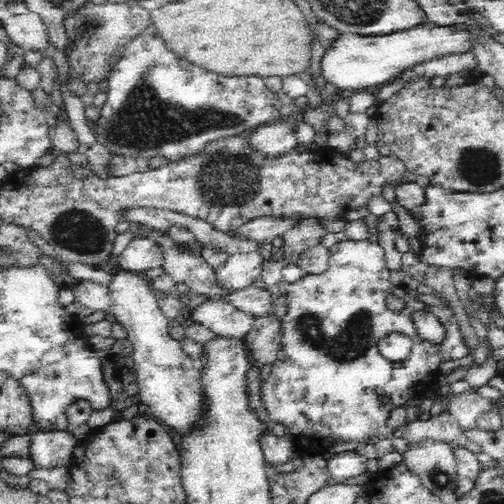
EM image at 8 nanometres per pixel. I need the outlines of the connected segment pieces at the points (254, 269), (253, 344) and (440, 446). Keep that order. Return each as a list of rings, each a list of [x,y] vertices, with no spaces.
[[[258,250],[244,254],[232,254],[226,260],[225,266],[216,268],[219,284],[235,292],[251,286],[262,275],[267,254]]]
[[[274,313],[258,317],[252,330],[244,337],[252,364],[260,368],[266,364],[272,365],[281,347],[280,338],[282,318],[278,318]]]
[[[422,440],[407,444],[403,465],[415,474],[422,484],[440,497],[441,493],[454,492],[456,484],[456,457],[450,443]]]

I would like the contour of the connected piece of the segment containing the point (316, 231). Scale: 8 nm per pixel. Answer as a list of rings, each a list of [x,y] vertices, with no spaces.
[[[319,217],[298,221],[282,235],[283,259],[286,263],[295,262],[306,249],[320,244],[320,240],[328,234],[330,231]]]

